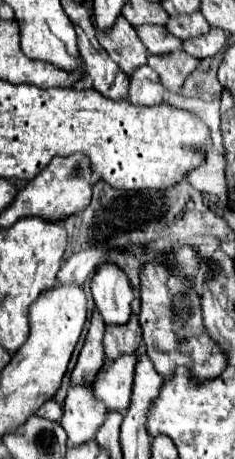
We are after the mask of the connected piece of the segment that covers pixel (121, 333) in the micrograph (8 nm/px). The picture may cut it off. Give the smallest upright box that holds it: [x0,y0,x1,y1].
[103,315,141,359]

